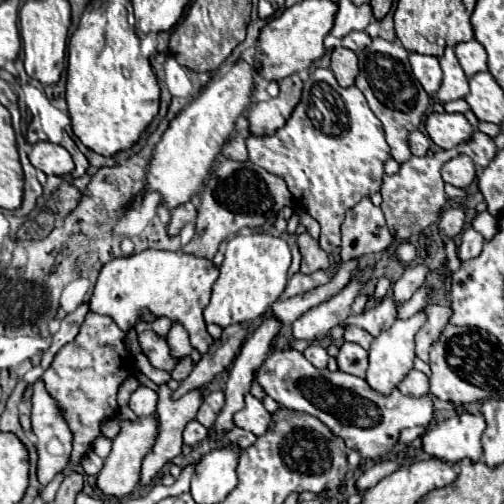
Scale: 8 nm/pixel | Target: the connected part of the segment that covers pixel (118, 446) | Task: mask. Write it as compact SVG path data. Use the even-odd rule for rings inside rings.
M137 419L137 421L121 421L121 431L113 439L113 449L103 463L103 469L97 475L97 487L107 497L127 497L139 483L139 471L143 457L151 451L157 437L157 421L153 419Z

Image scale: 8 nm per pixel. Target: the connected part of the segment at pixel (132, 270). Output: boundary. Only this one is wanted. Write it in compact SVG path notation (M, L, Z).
M147 249L129 257L109 261L95 283L89 299L89 309L99 315L111 317L119 329L129 331L141 321L141 311L147 309L155 317L169 317L173 323L181 323L189 333L191 347L201 355L209 351L213 337L205 329L203 309L209 301L211 287L219 277L219 267L205 257Z

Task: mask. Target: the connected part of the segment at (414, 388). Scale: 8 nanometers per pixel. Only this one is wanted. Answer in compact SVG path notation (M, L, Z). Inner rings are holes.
M411 369L405 379L397 385L397 389L403 393L403 395L411 395L411 397L423 397L427 391L429 391L429 383L427 383L427 375L417 371L417 369Z

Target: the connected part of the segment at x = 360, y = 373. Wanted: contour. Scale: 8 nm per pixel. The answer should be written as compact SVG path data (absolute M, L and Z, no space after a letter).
M343 343L337 355L337 365L339 371L363 379L367 371L367 351L355 343Z

